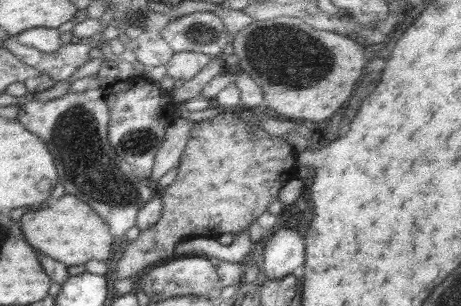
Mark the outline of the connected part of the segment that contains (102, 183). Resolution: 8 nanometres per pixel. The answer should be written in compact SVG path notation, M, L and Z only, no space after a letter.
M93 84L84 92L66 92L54 100L26 101L18 108L16 121L28 132L42 138L64 190L86 202L96 216L108 224L110 236L121 237L135 225L138 210L157 193L157 188L134 176L131 167L109 146L108 106L103 90L104 87Z

